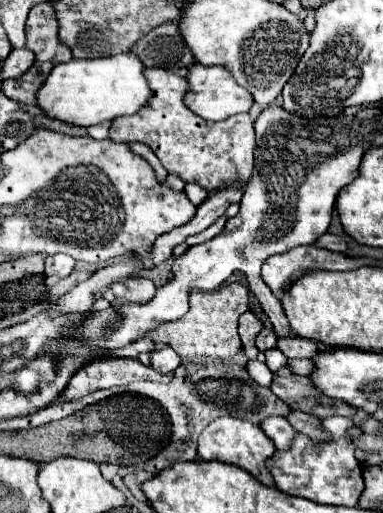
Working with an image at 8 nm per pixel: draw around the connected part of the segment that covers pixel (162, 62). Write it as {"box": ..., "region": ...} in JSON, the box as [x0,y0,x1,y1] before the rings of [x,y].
{"box":[134,21,194,71],"region":[[[168,21],[146,33],[136,43],[134,51],[146,67],[176,71],[180,67],[188,67],[194,63],[194,57],[180,35],[176,21]]]}

